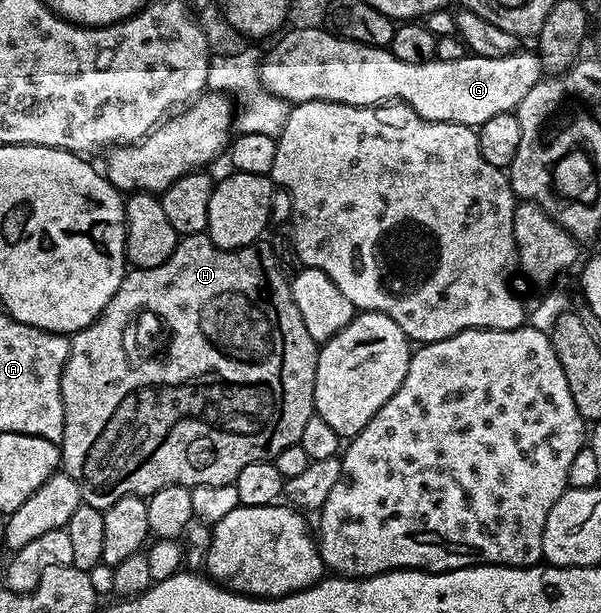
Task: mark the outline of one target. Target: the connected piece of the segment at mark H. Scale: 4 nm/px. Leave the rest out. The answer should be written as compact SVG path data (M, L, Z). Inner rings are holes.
M203 232L203 233L201 233L201 234L184 234L184 235L181 235L181 237L179 237L179 240L178 240L178 243L177 243L177 244L176 244L176 248L175 248L175 249L174 249L174 251L173 251L173 252L172 252L172 256L168 256L168 260L164 260L164 264L156 264L156 268L144 268L144 269L143 269L143 270L139 270L139 269L137 269L137 268L134 268L134 269L131 269L131 270L130 270L130 271L129 271L129 273L127 273L127 275L126 275L126 277L125 277L125 278L123 278L123 280L122 280L122 289L120 289L120 290L118 290L118 291L116 291L116 293L114 293L114 295L113 295L113 296L112 296L112 300L111 300L111 301L110 301L110 302L109 302L109 304L107 304L107 306L106 306L106 308L105 308L105 310L104 310L104 311L103 311L103 313L102 313L102 314L101 314L101 315L99 315L99 316L98 316L98 317L97 317L97 318L96 318L96 319L95 319L95 321L94 321L94 322L93 322L93 324L92 324L92 325L88 325L88 326L86 326L86 327L85 327L85 328L84 328L84 329L82 329L82 330L80 330L80 331L78 331L78 333L77 333L77 334L75 334L75 335L73 335L73 337L71 337L71 338L70 338L70 351L69 351L69 352L68 352L68 360L67 360L67 361L66 361L66 363L65 363L65 364L64 364L64 372L63 372L63 373L62 373L62 379L61 379L61 380L60 380L60 396L61 396L61 397L62 397L62 403L63 403L63 404L64 404L64 440L63 440L63 441L62 441L62 460L61 460L61 463L60 463L60 466L61 466L61 469L62 469L62 470L63 470L63 471L64 471L64 472L65 472L65 474L67 474L67 475L68 475L68 476L72 476L72 480L74 480L74 481L75 481L75 482L76 482L76 488L80 488L80 496L81 496L81 497L82 497L82 500L83 500L83 503L85 503L85 505L88 505L88 506L91 506L91 507L92 507L92 508L96 508L96 509L97 509L97 510L100 510L100 511L104 511L104 510L106 510L106 509L107 509L107 508L108 508L108 507L109 507L109 506L111 506L111 505L112 505L112 504L116 504L116 500L124 500L124 496L132 496L132 495L133 495L133 494L134 494L134 495L136 495L136 496L137 496L137 498L146 498L146 497L147 497L147 496L149 496L149 495L151 495L151 494L154 494L154 493L155 493L155 492L156 492L156 491L158 491L158 490L159 490L159 489L160 489L160 488L164 488L164 487L165 487L165 486L188 486L188 487L192 487L192 486L203 486L203 485L204 485L204 484L232 484L232 483L234 483L234 481L235 481L235 480L236 480L236 476L240 476L240 468L245 468L245 466L247 466L247 464L256 464L256 460L264 460L264 461L265 461L265 462L273 462L273 460L274 460L274 458L275 458L275 457L276 457L276 456L280 456L280 452L284 452L284 448L288 448L288 447L289 447L289 446L297 446L297 445L298 445L298 441L299 441L299 440L300 440L300 432L304 432L304 424L308 424L308 420L309 420L309 419L310 419L310 418L311 418L311 417L312 417L312 416L313 416L313 414L314 414L314 413L315 413L315 412L314 412L314 381L315 381L315 380L316 380L316 364L317 364L317 363L318 363L318 351L319 351L319 349L320 349L320 346L319 346L319 343L316 343L316 342L314 342L314 341L313 341L313 340L312 340L312 336L308 336L308 328L304 328L304 320L303 320L303 318L302 318L302 317L300 317L300 308L296 308L296 300L292 300L292 292L291 292L291 291L290 291L290 284L289 284L289 281L288 281L288 278L287 278L287 275L285 275L285 276L284 276L284 275L282 275L282 274L285 274L285 273L284 273L284 270L283 270L283 267L281 267L281 266L279 266L279 265L278 265L278 261L277 261L277 260L276 260L276 256L275 256L275 255L274 255L274 251L273 251L273 249L271 249L271 247L270 247L270 246L269 246L269 245L266 245L266 246L262 246L262 245L263 245L263 244L255 244L255 245L253 245L253 246L245 246L245 247L244 247L244 248L236 248L236 249L235 249L235 250L225 250L225 249L224 249L224 248L220 248L220 247L219 247L219 246L217 246L217 244L216 244L216 243L215 243L215 242L213 242L213 241L212 241L212 240L211 240L211 238L210 238L210 235L209 235L209 234L207 234L207 233L205 233L205 232ZM130 312L146 312L146 320L148 320L148 324L146 324L146 326L140 326L140 328L142 328L142 346L144 346L144 344L146 344L146 376L116 376L116 372L118 372L118 374L120 374L120 368L118 368L118 364L120 364L120 362L122 362L122 364L124 364L124 360L126 360L126 356L124 356L124 350L120 350L120 348L118 348L118 334L120 334L120 326L118 326L118 324L116 324L116 322L114 322L114 320L116 320L116 318L120 318L120 314L122 314L122 326L124 326L124 324L128 324L128 322L126 322L126 320L130 320Z

